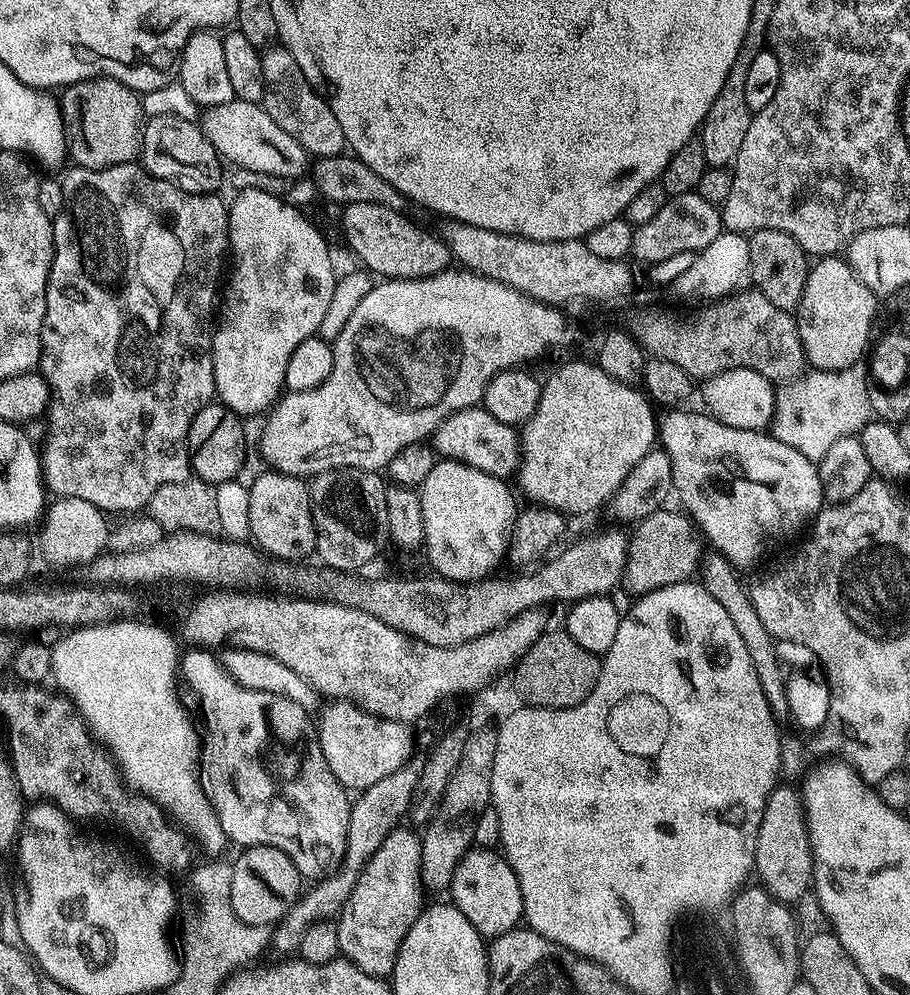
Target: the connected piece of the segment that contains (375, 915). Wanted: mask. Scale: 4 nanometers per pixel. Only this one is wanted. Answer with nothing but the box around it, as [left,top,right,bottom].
[335,826,426,977]

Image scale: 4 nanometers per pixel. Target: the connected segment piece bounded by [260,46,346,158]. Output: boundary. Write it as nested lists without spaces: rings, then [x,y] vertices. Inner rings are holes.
[[[282,46],[274,47],[265,47],[260,58],[262,78],[264,79],[262,106],[266,110],[266,114],[270,114],[270,118],[274,118],[274,122],[278,122],[278,126],[282,126],[282,130],[286,130],[286,134],[290,134],[290,138],[294,138],[294,142],[301,144],[309,157],[341,155],[345,151],[346,145],[342,134],[342,126],[338,122],[338,118],[334,118],[334,110],[330,110],[328,103],[313,90],[306,74],[302,74],[302,66],[298,66],[298,62],[294,62],[292,55]]]

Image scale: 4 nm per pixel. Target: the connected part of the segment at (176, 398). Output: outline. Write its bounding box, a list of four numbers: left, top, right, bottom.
[38,162,229,514]

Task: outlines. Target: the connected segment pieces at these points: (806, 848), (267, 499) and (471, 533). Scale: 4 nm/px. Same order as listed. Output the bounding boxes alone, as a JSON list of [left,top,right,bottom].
[[755,786,812,902],[248,470,316,562],[418,459,518,584]]

